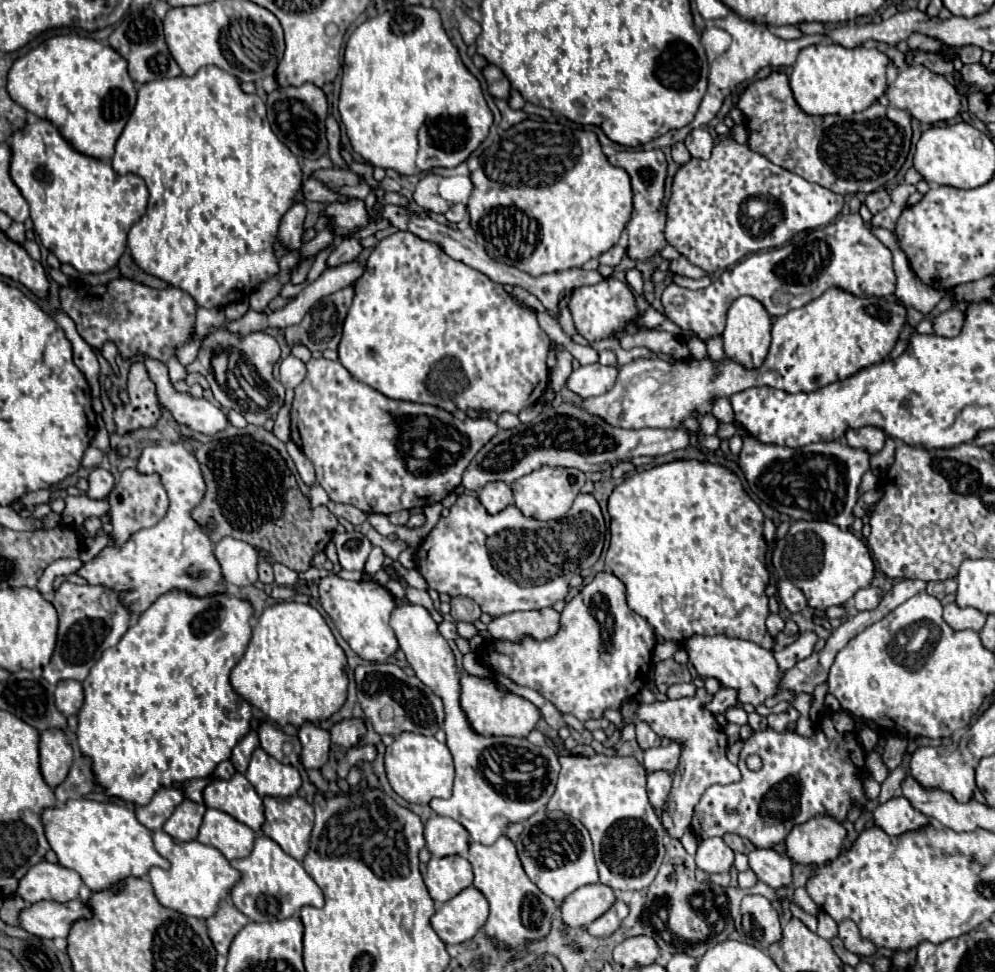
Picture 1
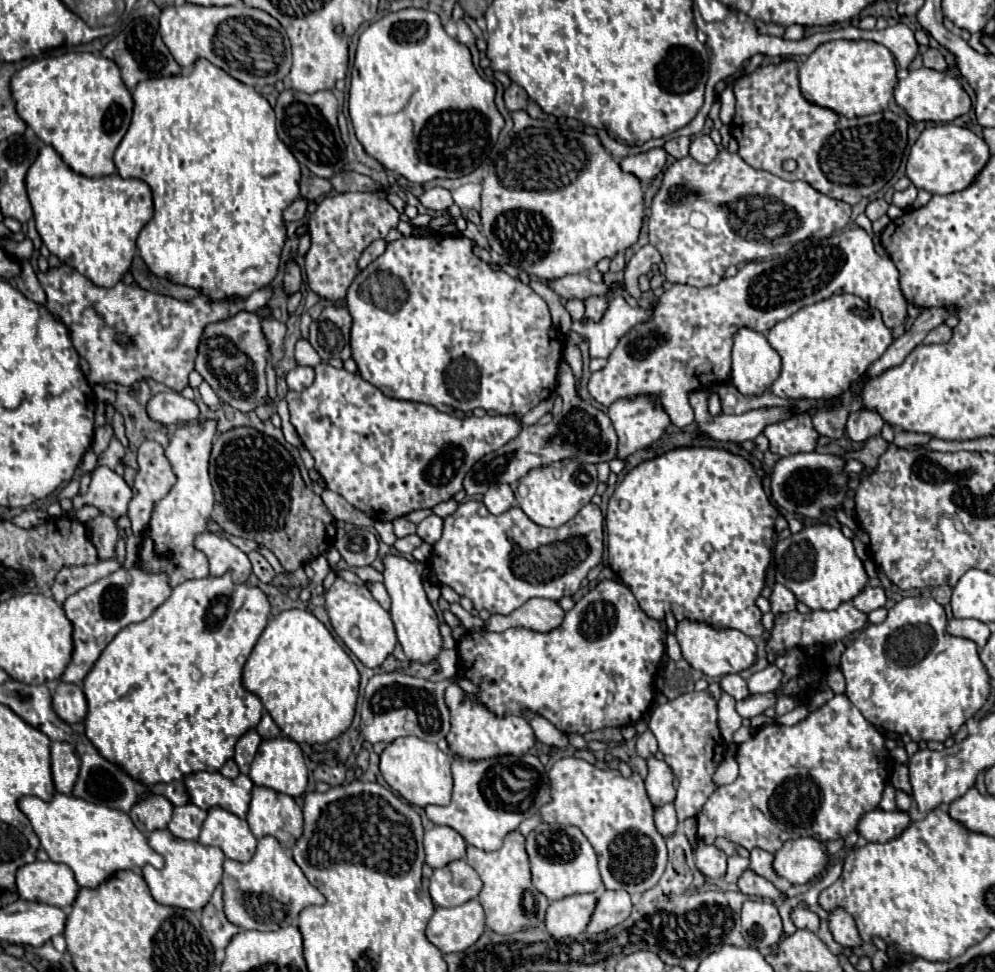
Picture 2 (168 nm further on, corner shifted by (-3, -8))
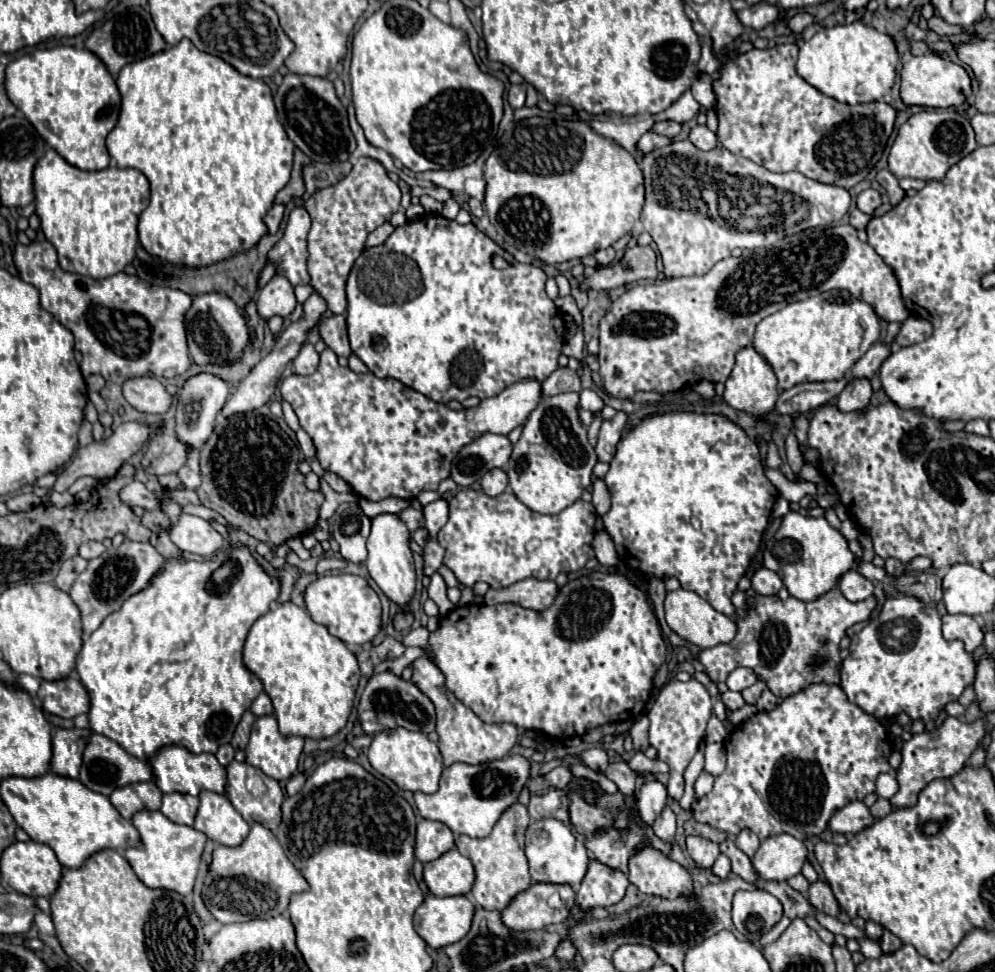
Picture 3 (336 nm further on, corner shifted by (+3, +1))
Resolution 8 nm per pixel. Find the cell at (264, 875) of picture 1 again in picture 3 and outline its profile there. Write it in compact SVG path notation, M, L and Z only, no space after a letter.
M252 825L248 837L238 847L220 845L212 855L212 865L204 881L204 903L212 917L220 923L268 919L288 909L294 893L308 891L308 881L288 861L276 835L262 825Z

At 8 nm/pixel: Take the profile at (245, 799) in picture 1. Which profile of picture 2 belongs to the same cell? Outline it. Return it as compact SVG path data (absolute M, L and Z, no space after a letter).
M196 772L184 776L184 788L192 804L202 810L222 806L240 818L246 818L252 786L254 784L246 774L240 774L234 780L220 772Z

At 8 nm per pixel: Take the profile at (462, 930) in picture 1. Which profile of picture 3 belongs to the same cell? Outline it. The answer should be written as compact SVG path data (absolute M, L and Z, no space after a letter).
M428 895L414 913L414 929L428 947L440 949L460 941L474 917L474 903L466 895Z

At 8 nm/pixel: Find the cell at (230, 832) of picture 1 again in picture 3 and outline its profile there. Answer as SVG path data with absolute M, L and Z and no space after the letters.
M202 791L194 829L202 831L208 839L220 845L236 847L248 835L250 825L240 817L240 813L236 813L224 795Z

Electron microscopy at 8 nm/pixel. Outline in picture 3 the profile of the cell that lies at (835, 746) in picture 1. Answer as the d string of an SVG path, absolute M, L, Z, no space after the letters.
M826 683L808 685L800 693L782 699L776 709L752 715L726 737L724 749L728 755L726 771L716 777L714 789L696 803L692 815L696 821L726 835L738 835L742 829L750 829L762 841L778 833L790 833L806 841L826 831L828 821L838 809L874 793L876 777L884 771L882 761L888 761L892 751L884 725L864 713L856 703L850 703L842 687Z

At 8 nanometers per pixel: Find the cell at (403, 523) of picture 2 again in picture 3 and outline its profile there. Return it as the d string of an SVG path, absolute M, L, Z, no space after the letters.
M408 507L408 509L400 511L400 513L398 513L398 517L406 523L406 527L408 527L408 531L410 531L410 533L414 533L418 527L424 527L422 511L416 511L416 509L412 509L412 507Z

